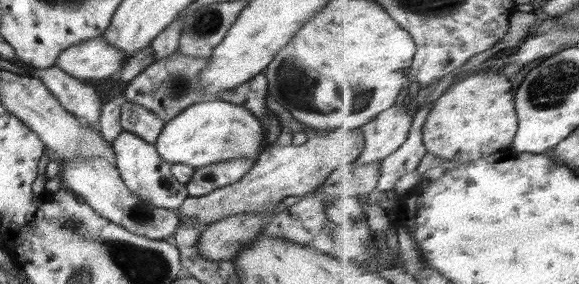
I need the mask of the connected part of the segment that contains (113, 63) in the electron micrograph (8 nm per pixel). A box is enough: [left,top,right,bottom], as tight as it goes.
[55,35,125,82]

